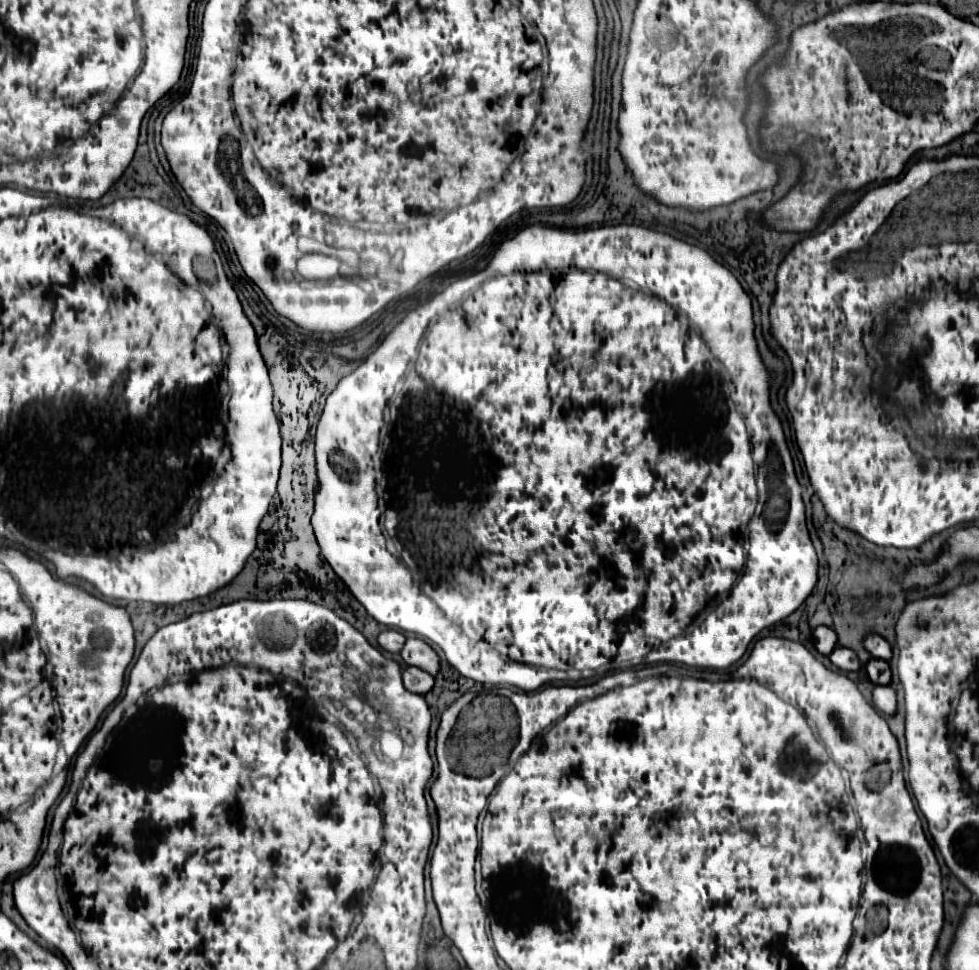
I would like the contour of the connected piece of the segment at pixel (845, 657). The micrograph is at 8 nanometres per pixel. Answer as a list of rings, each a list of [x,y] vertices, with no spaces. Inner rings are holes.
[[[836,647],[828,657],[830,657],[830,661],[832,661],[838,669],[842,669],[842,671],[858,671],[858,669],[860,669],[860,661],[858,661],[858,657],[854,655],[852,649]]]

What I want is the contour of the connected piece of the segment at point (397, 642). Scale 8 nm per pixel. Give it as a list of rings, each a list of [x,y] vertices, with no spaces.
[[[392,629],[380,631],[380,635],[378,635],[380,647],[382,647],[384,651],[388,651],[388,653],[400,653],[404,641],[406,641],[406,637],[404,637],[402,633],[398,633],[398,631],[392,631]]]

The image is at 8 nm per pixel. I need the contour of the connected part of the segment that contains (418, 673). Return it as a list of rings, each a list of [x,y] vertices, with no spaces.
[[[406,667],[404,673],[402,673],[402,679],[404,679],[404,687],[408,691],[414,691],[414,693],[428,693],[434,685],[434,677],[418,667]]]

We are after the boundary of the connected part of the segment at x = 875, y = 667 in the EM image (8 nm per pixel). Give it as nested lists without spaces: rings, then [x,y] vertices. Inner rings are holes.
[[[872,657],[866,663],[866,673],[868,673],[870,681],[876,685],[888,685],[890,683],[890,667],[888,667],[888,661],[884,661],[884,659]]]

